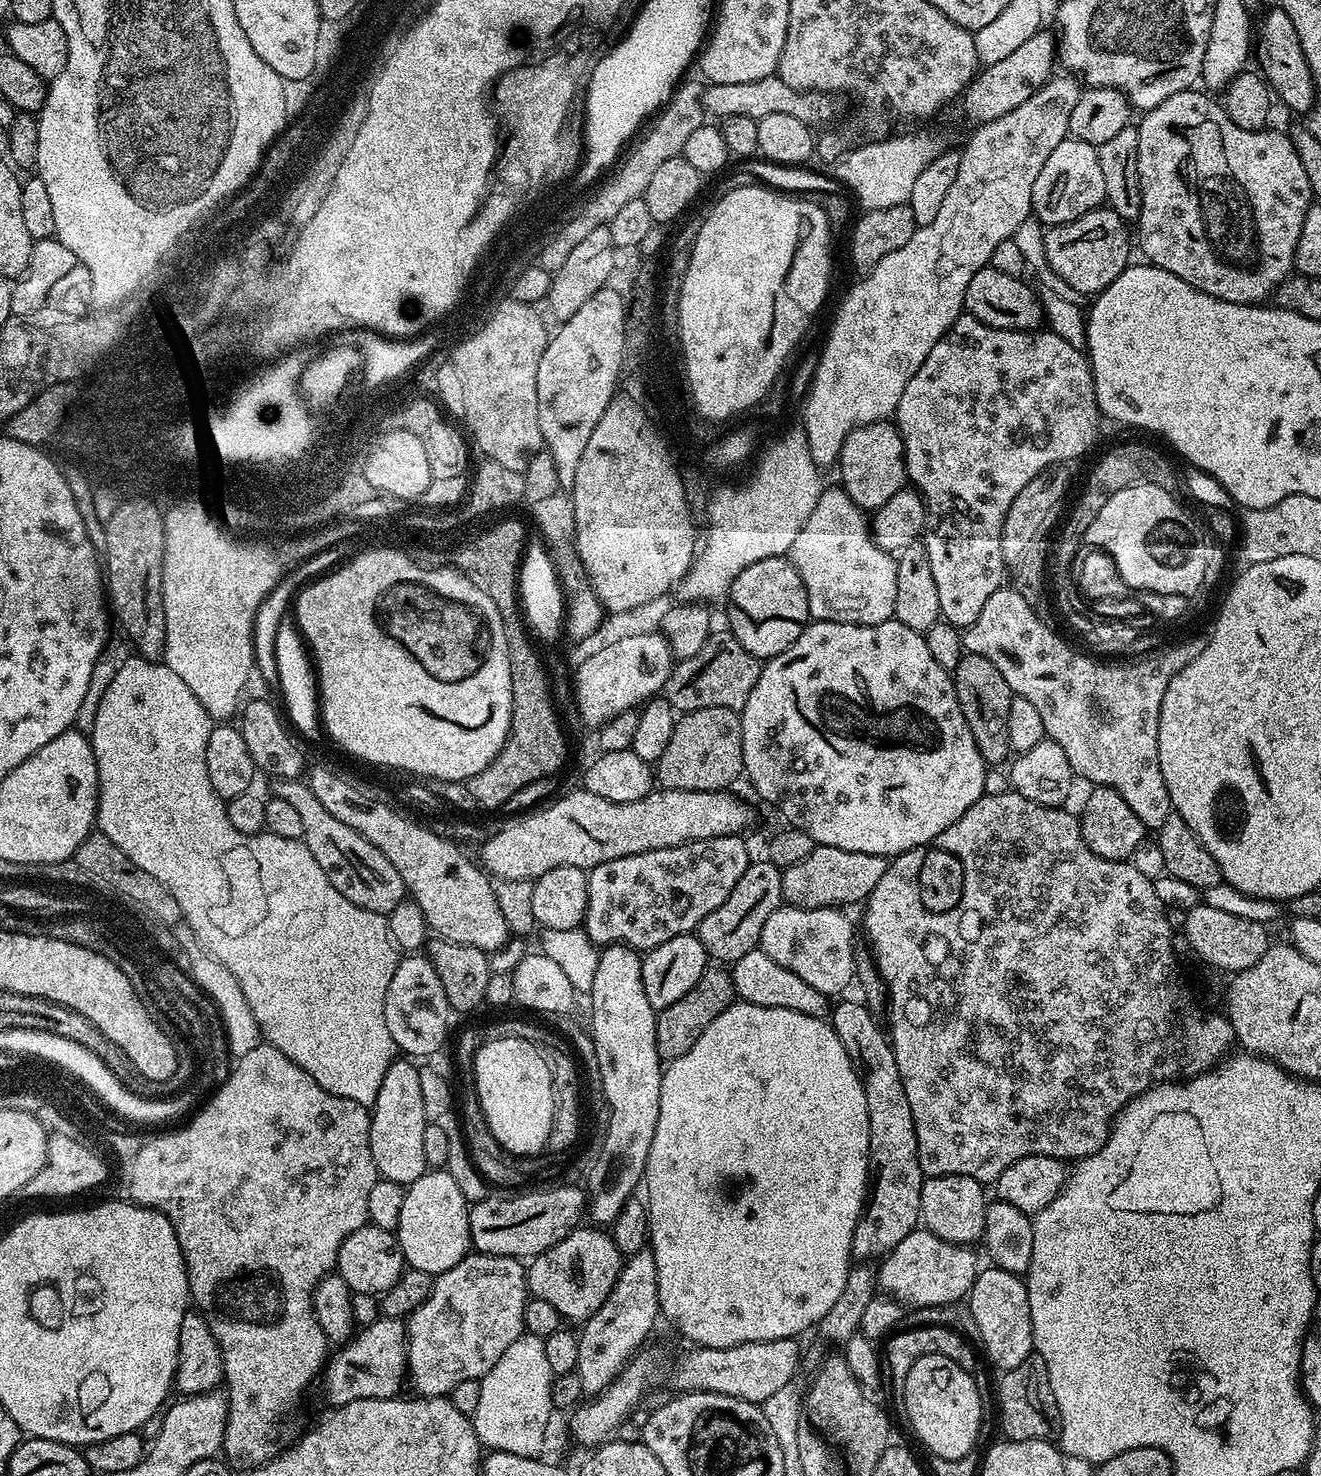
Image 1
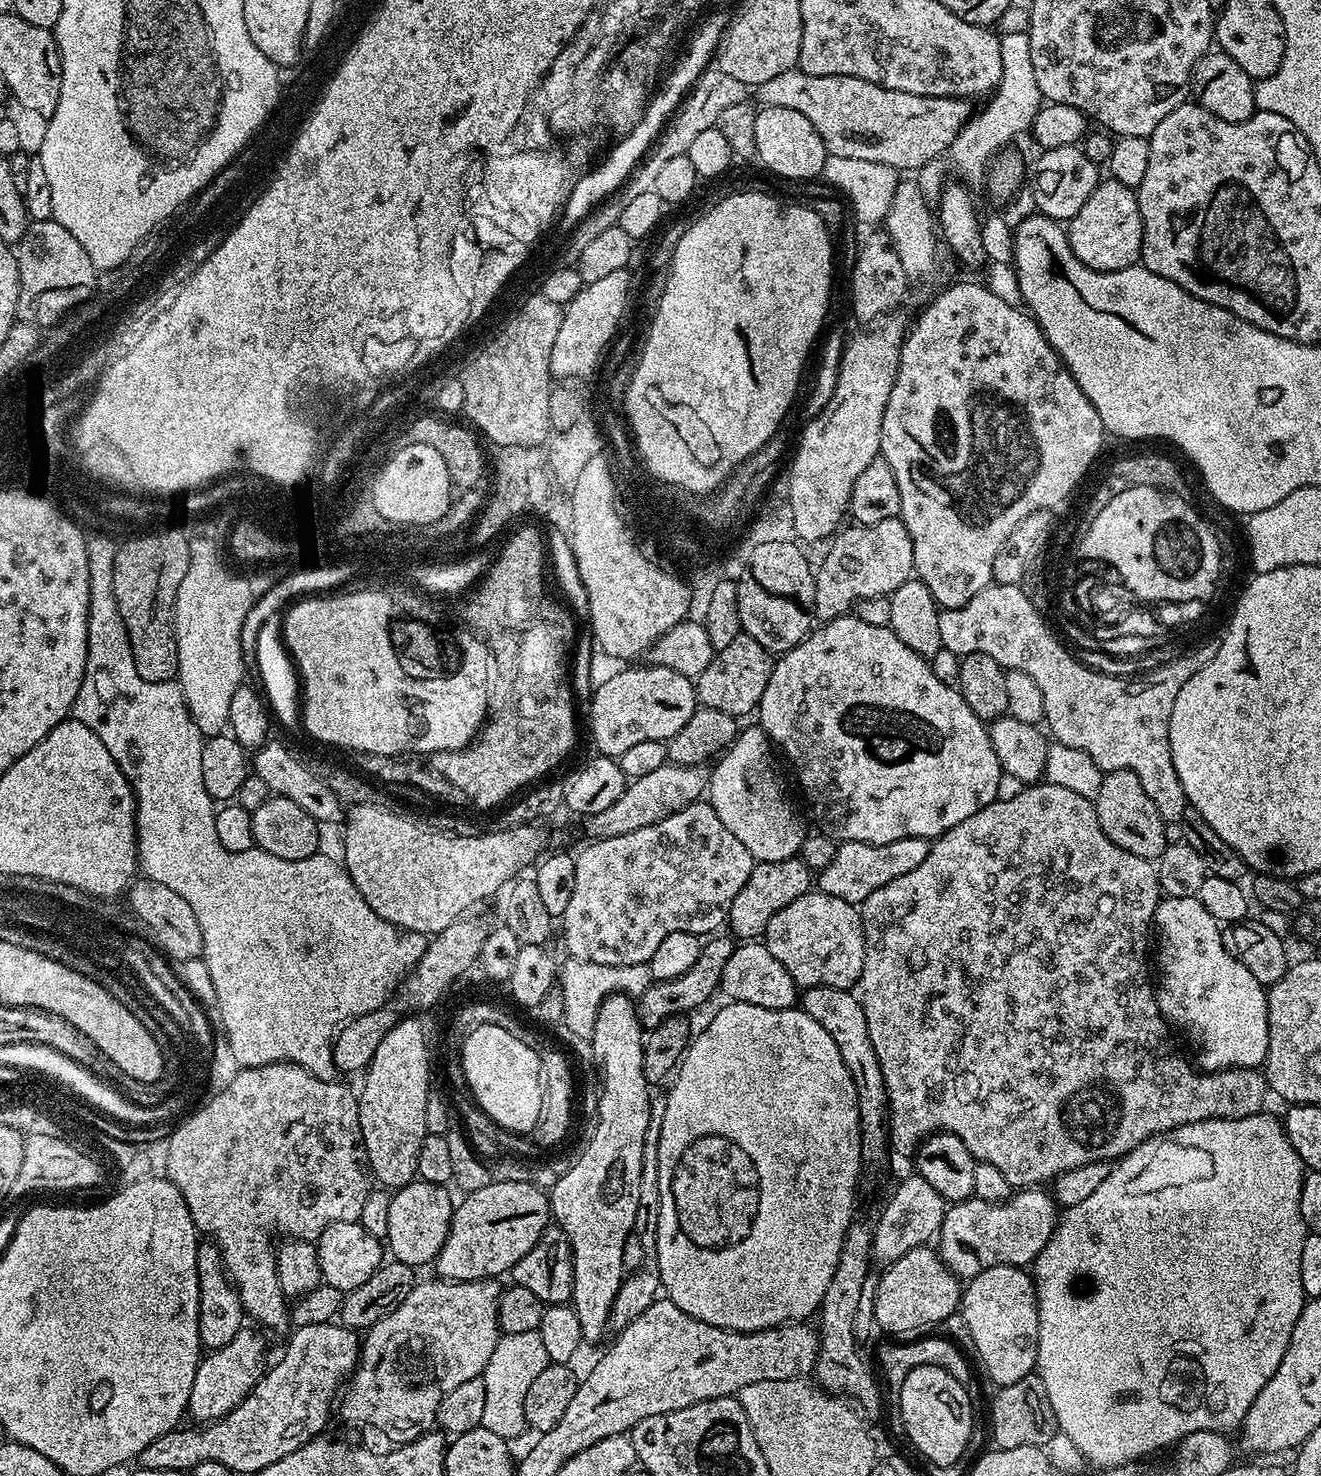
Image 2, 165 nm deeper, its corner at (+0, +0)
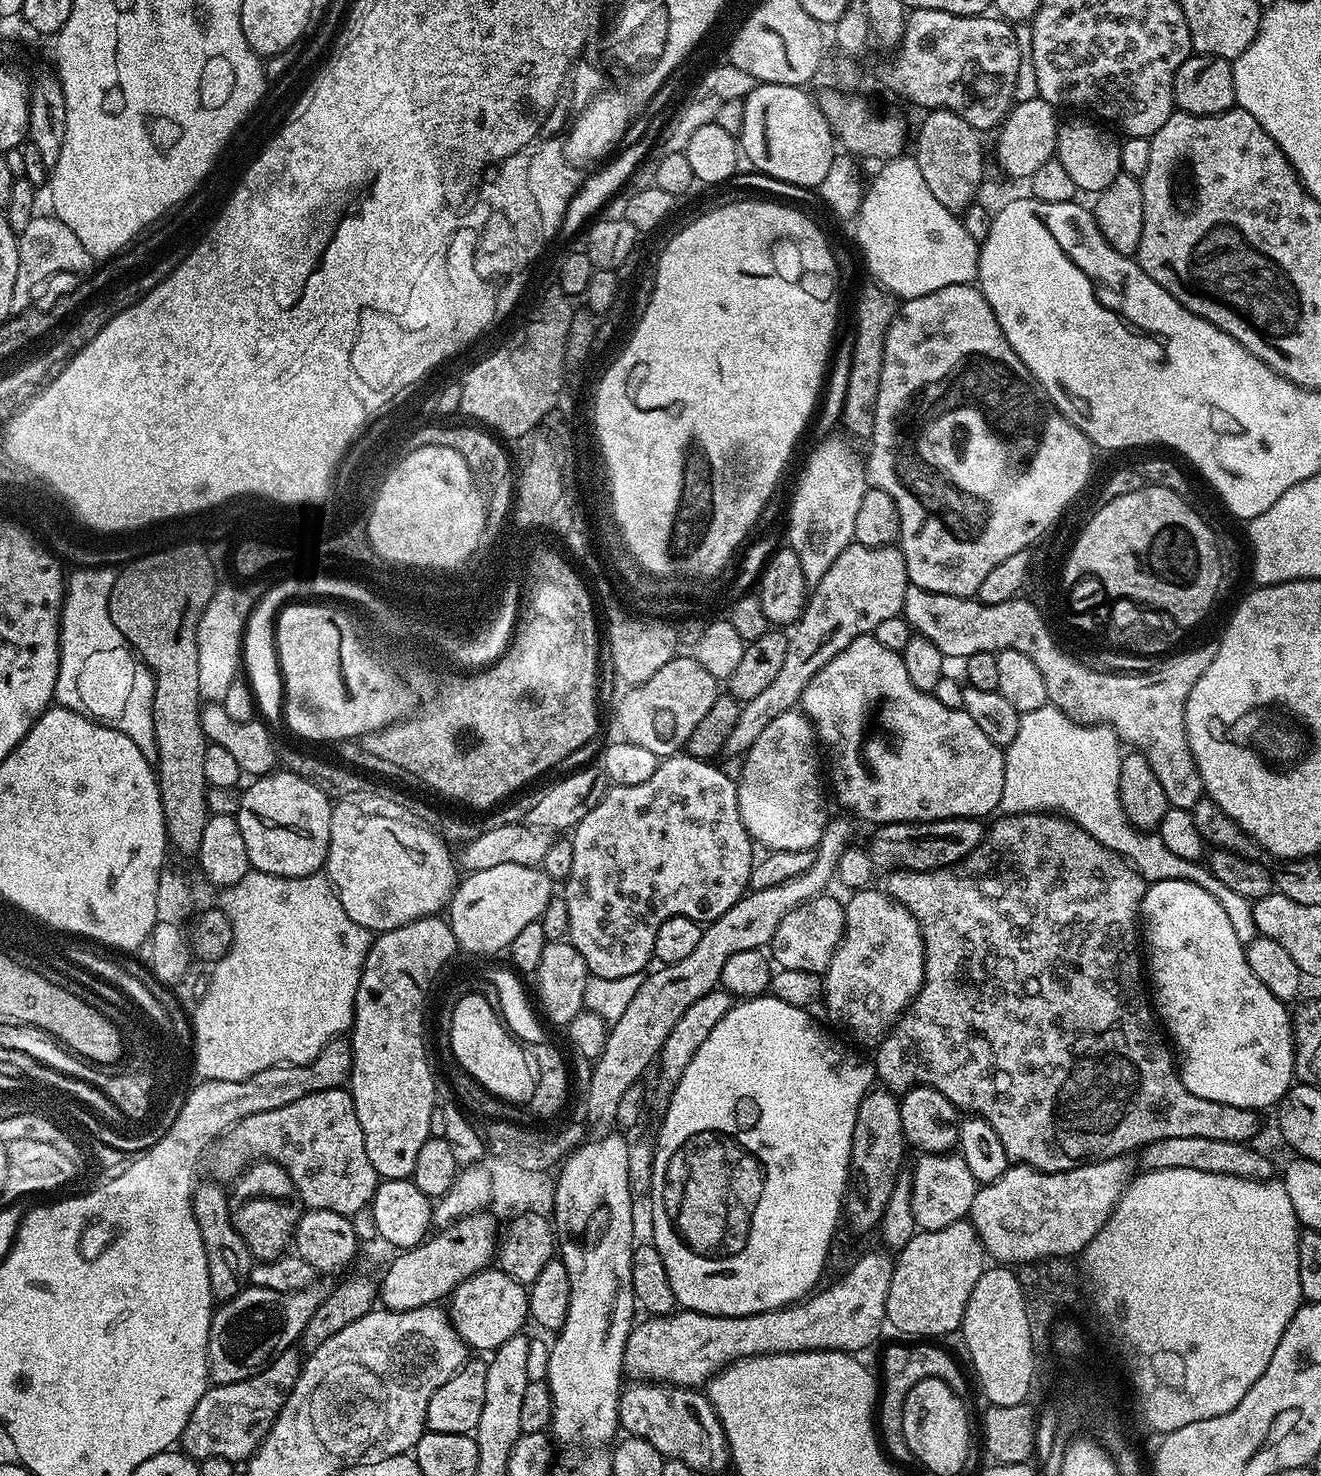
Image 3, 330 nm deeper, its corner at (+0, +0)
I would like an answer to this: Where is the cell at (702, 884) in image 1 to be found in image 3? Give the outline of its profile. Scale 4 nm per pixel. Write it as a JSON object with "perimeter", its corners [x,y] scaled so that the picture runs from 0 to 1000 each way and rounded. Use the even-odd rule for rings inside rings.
{"perimeter":[[[512,511],[500,514],[498,522],[495,522],[494,526],[490,530],[483,530],[483,533],[463,531],[458,536],[456,543],[453,543],[453,546],[450,546],[450,549],[447,549],[447,551],[444,551],[444,554],[441,554],[441,557],[438,557],[435,561],[432,562],[431,568],[435,573],[435,584],[431,586],[430,596],[425,599],[427,602],[425,608],[431,619],[431,630],[428,636],[435,641],[435,644],[438,644],[438,646],[441,646],[448,661],[474,663],[477,660],[487,659],[491,655],[490,653],[494,652],[495,636],[498,633],[498,627],[501,627],[504,622],[519,621],[523,623],[538,625],[547,622],[547,619],[550,619],[550,617],[553,617],[553,614],[556,614],[556,611],[559,611],[564,604],[567,604],[566,596],[571,585],[571,579],[569,580],[571,570],[567,566],[562,557],[562,551],[559,549],[558,529],[555,526],[553,528],[547,521],[541,520],[540,518],[541,517],[529,515],[520,511]]]}

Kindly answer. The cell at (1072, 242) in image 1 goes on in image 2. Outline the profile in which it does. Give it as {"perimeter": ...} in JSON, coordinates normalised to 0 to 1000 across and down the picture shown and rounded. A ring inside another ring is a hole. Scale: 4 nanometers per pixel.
{"perimeter":[[[841,121],[833,121],[828,131],[822,134],[819,142],[816,142],[816,145],[813,145],[813,148],[808,150],[807,157],[810,169],[813,169],[813,175],[825,180],[825,183],[843,184],[864,178],[863,170],[866,162],[863,140],[860,136],[860,130],[849,126],[849,123]]]}

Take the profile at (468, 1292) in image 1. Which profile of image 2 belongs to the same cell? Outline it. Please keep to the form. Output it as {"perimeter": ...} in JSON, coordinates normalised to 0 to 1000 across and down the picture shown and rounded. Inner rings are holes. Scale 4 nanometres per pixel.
{"perimeter":[[[326,866],[322,869],[316,869],[315,872],[307,877],[307,879],[303,881],[303,883],[298,889],[294,889],[286,895],[282,900],[278,900],[275,903],[274,910],[271,917],[271,923],[260,941],[259,945],[256,949],[256,957],[260,962],[264,962],[266,965],[279,965],[282,967],[285,967],[294,976],[298,976],[298,979],[309,978],[312,976],[316,976],[322,970],[328,970],[330,965],[330,956],[338,944],[344,942],[349,936],[356,936],[356,934],[366,932],[366,927],[374,917],[375,911],[378,909],[380,904],[379,896],[377,896],[377,885],[379,884],[379,876],[380,870],[378,867],[370,866],[369,867],[335,867]]]}

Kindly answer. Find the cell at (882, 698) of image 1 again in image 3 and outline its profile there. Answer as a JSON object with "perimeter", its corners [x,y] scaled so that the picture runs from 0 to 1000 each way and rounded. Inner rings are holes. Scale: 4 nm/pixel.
{"perimeter":[[[662,430],[646,432],[637,443],[628,446],[609,465],[605,479],[617,492],[626,514],[630,514],[634,543],[649,556],[658,556],[660,560],[696,558],[698,556],[750,554],[756,548],[760,529],[758,505],[749,503],[729,480],[717,480],[708,470],[695,467],[686,457],[684,444],[668,438]]]}

